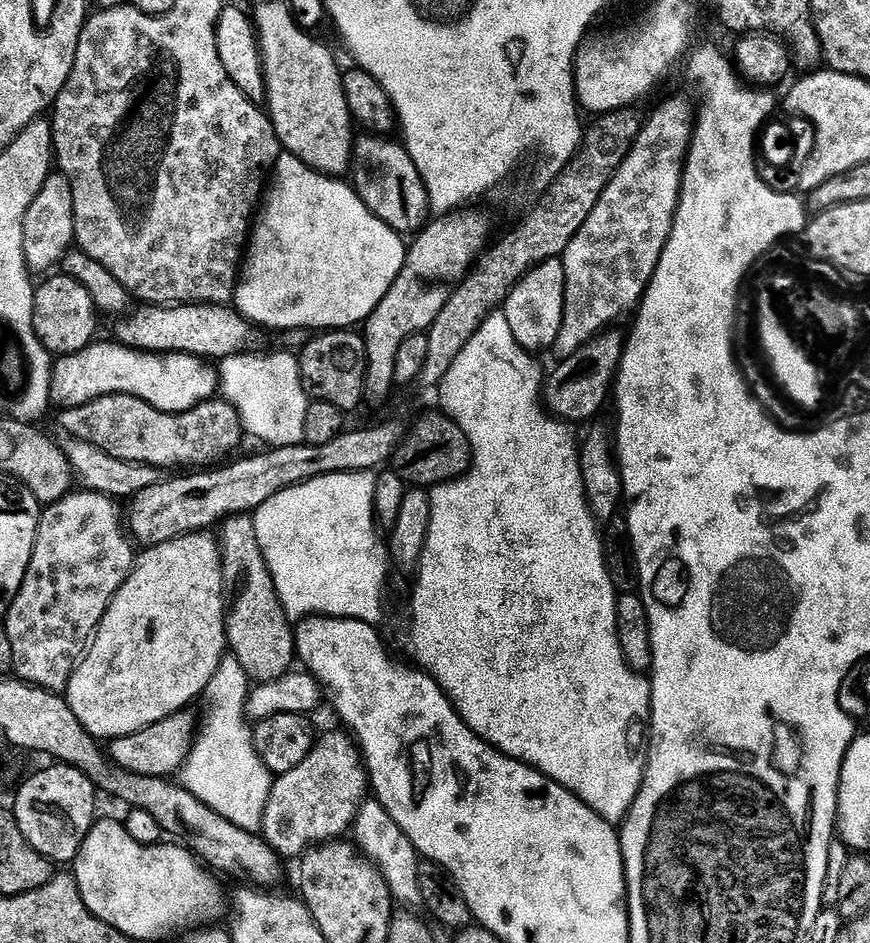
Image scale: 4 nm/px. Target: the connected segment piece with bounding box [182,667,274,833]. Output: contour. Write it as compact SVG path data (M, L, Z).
M235 667L227 668L217 672L216 679L210 685L213 712L208 716L208 732L201 731L197 735L192 745L192 753L188 756L188 763L182 769L182 783L186 790L190 790L190 794L194 794L194 798L198 798L198 802L206 802L210 810L222 814L222 818L234 822L234 826L259 833L264 827L266 802L270 798L274 773L262 762L256 747L252 745L251 735L247 731L235 732L232 729L242 722L245 723L246 697L250 691L250 684L247 679L242 678Z

